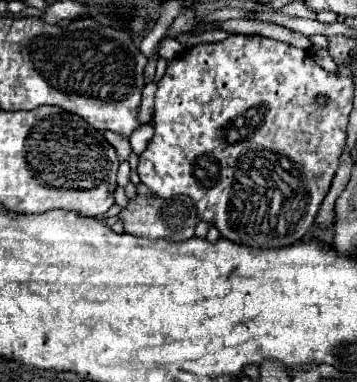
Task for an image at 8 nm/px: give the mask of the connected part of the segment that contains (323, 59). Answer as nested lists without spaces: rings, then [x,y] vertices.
[[[310,50],[310,52],[312,52],[312,58],[314,58],[324,70],[328,70],[330,74],[340,74],[338,66],[330,60],[330,54],[328,54],[326,50]]]

